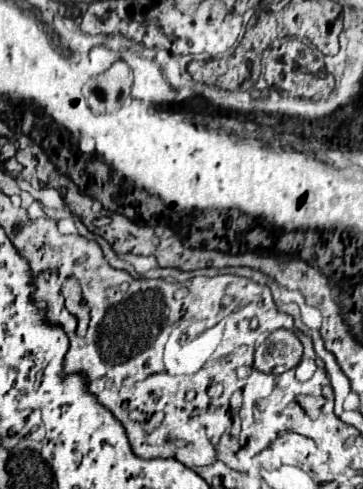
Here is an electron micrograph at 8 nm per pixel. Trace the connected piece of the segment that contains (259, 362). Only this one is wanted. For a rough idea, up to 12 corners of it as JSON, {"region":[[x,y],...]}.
{"region":[[292,330],[268,334],[256,348],[254,368],[282,374],[302,358]]}

